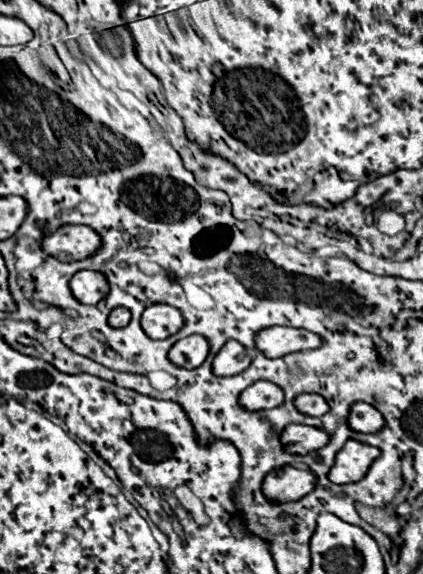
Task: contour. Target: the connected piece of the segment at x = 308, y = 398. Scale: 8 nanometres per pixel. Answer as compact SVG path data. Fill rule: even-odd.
M302 393L294 399L294 403L300 413L312 415L312 417L322 417L328 411L328 403L318 393Z

